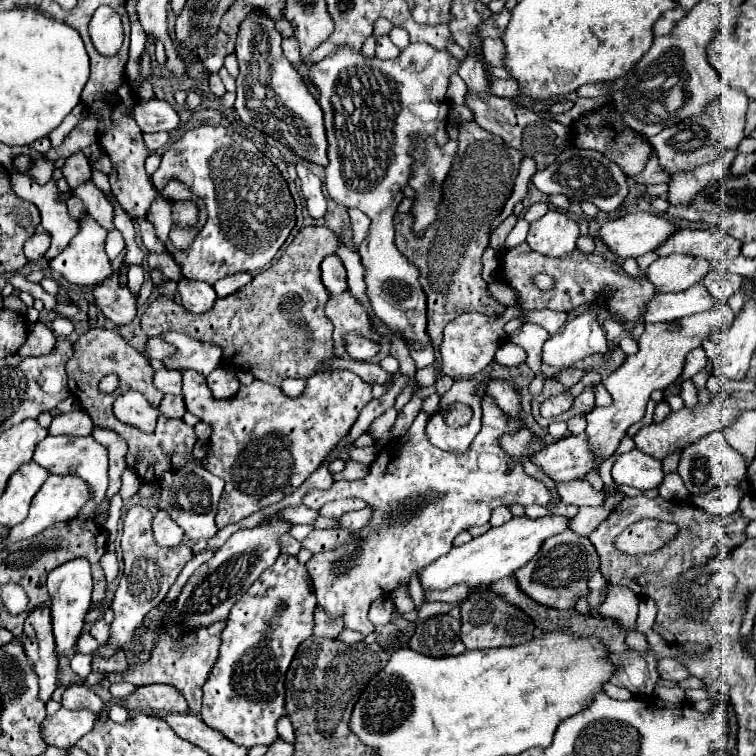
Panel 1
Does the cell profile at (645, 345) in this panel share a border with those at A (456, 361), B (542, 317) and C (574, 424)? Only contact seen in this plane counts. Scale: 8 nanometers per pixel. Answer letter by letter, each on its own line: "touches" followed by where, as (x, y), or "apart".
A: apart
B: apart
C: touches (587, 423)

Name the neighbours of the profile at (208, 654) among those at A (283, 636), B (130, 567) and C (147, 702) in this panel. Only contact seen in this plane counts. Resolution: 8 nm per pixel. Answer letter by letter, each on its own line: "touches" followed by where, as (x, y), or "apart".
A: touches (211, 667)
B: touches (151, 609)
C: touches (173, 686)

